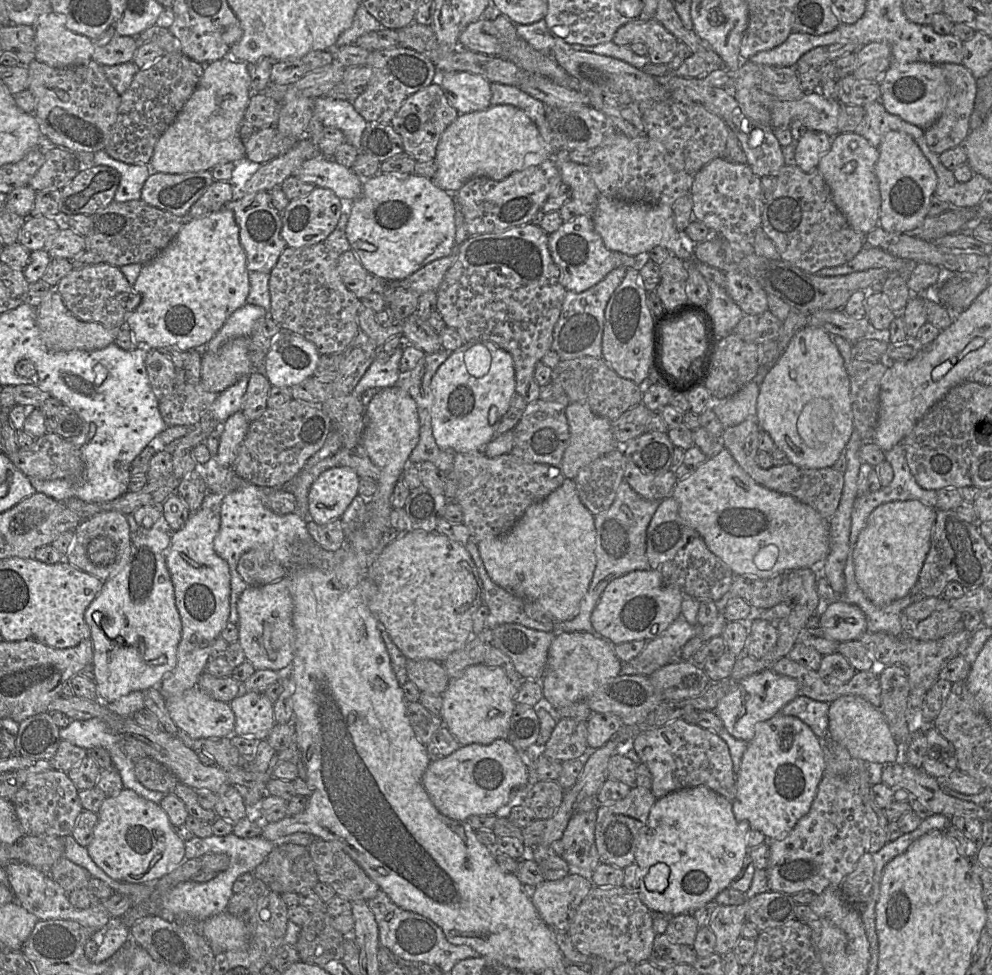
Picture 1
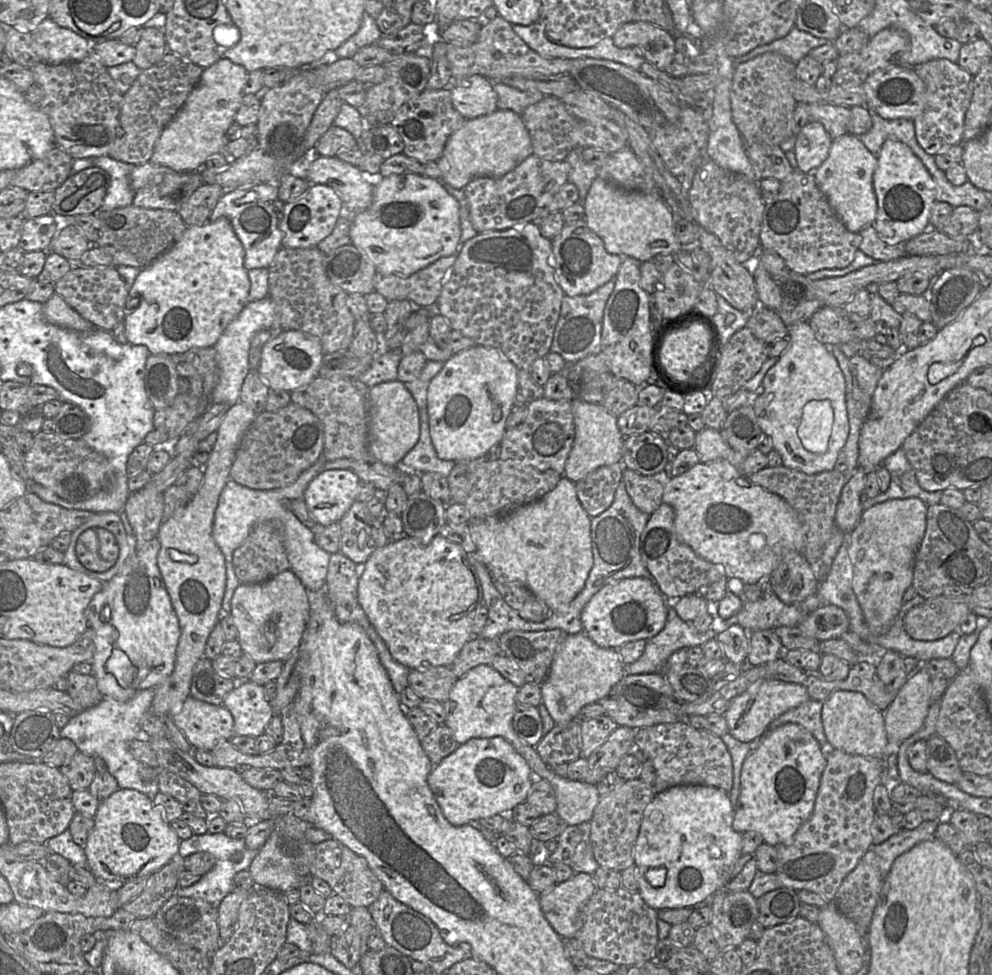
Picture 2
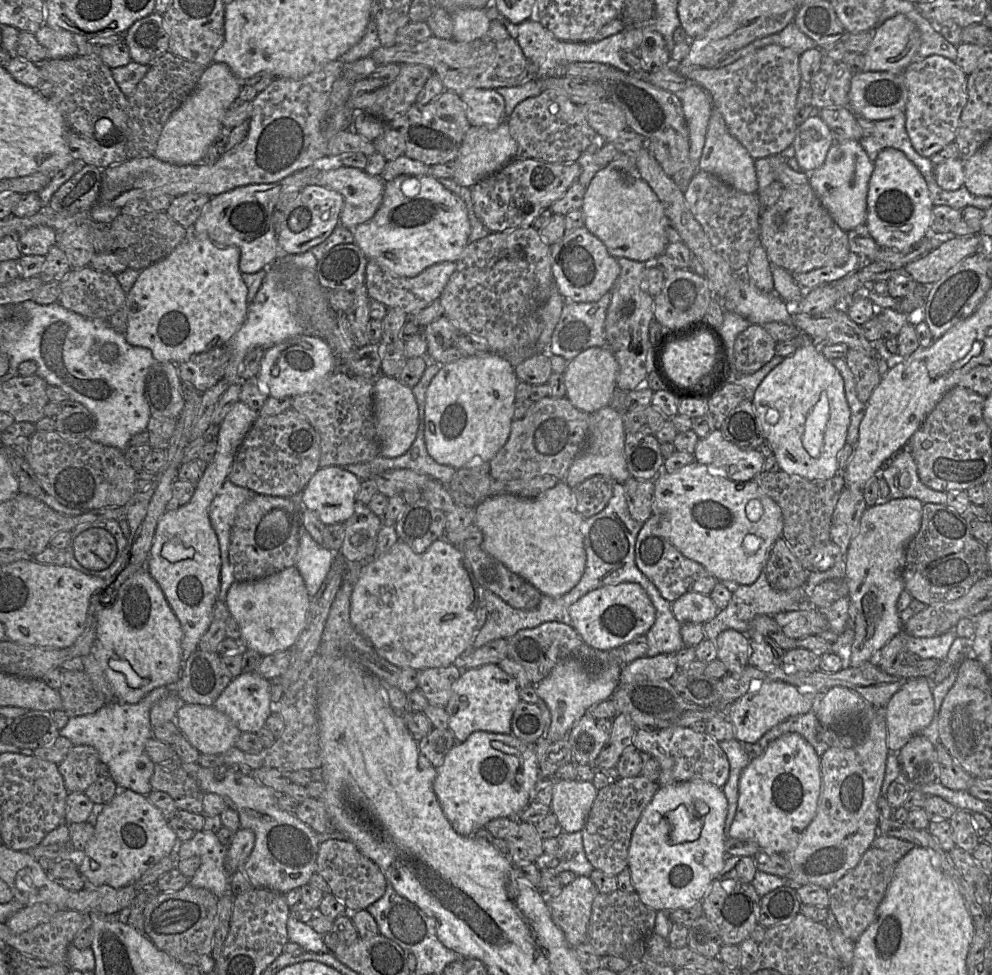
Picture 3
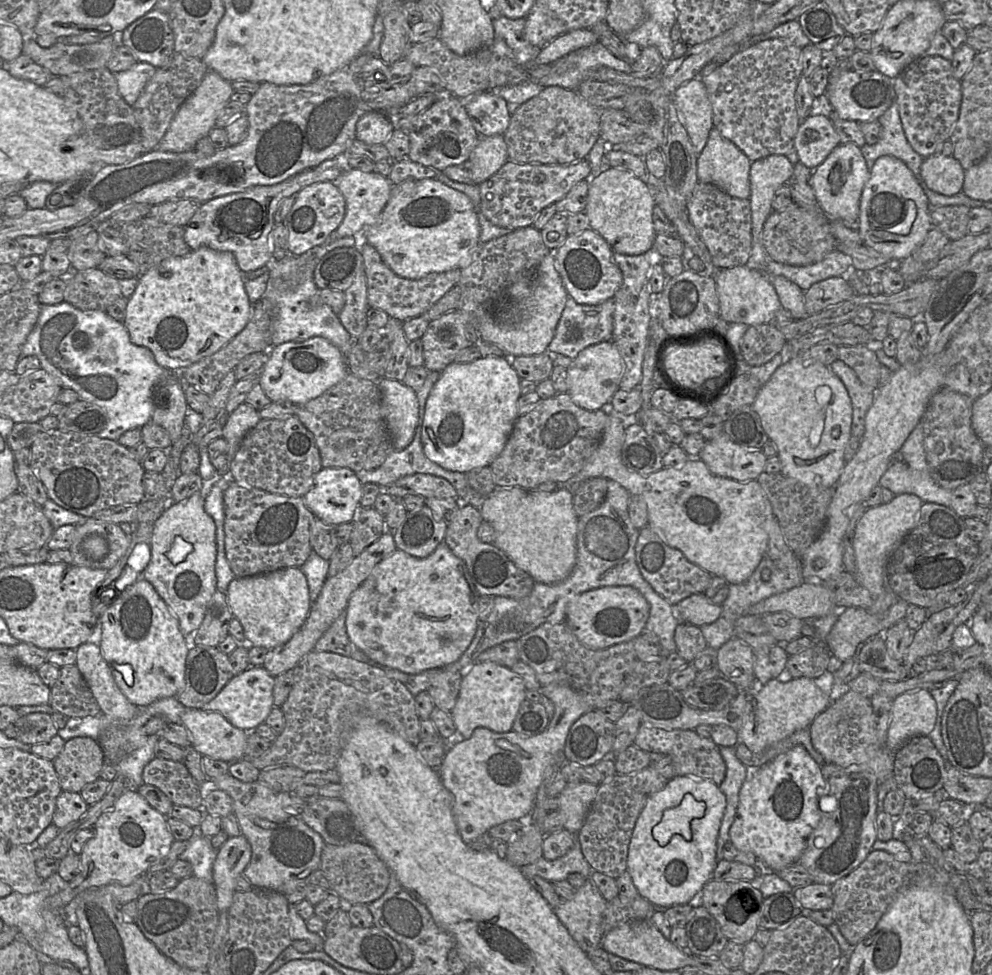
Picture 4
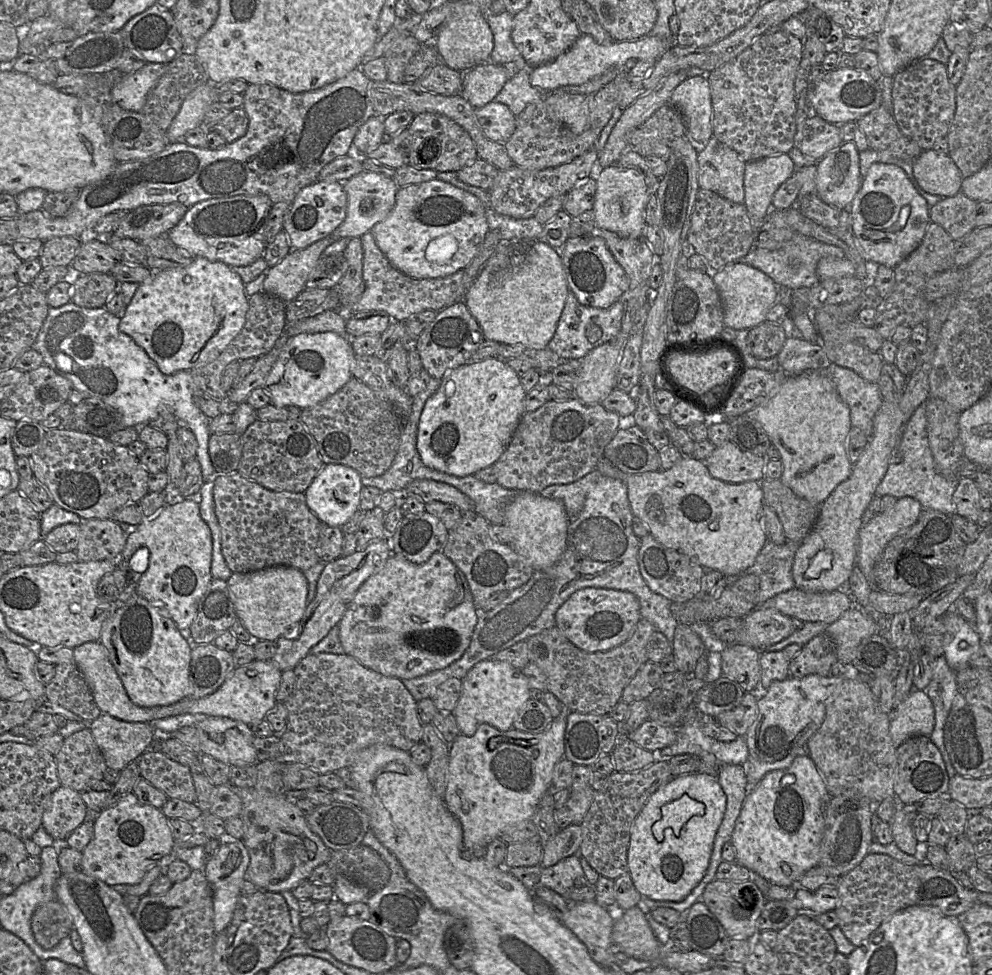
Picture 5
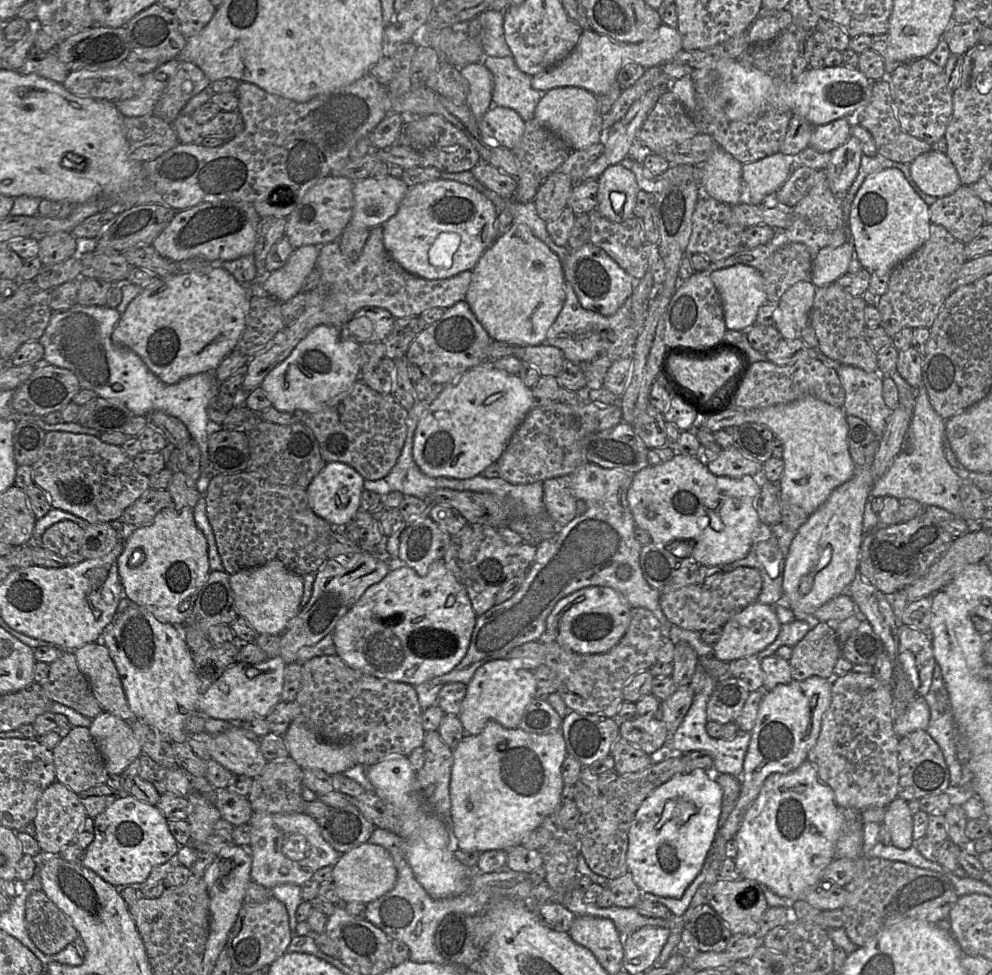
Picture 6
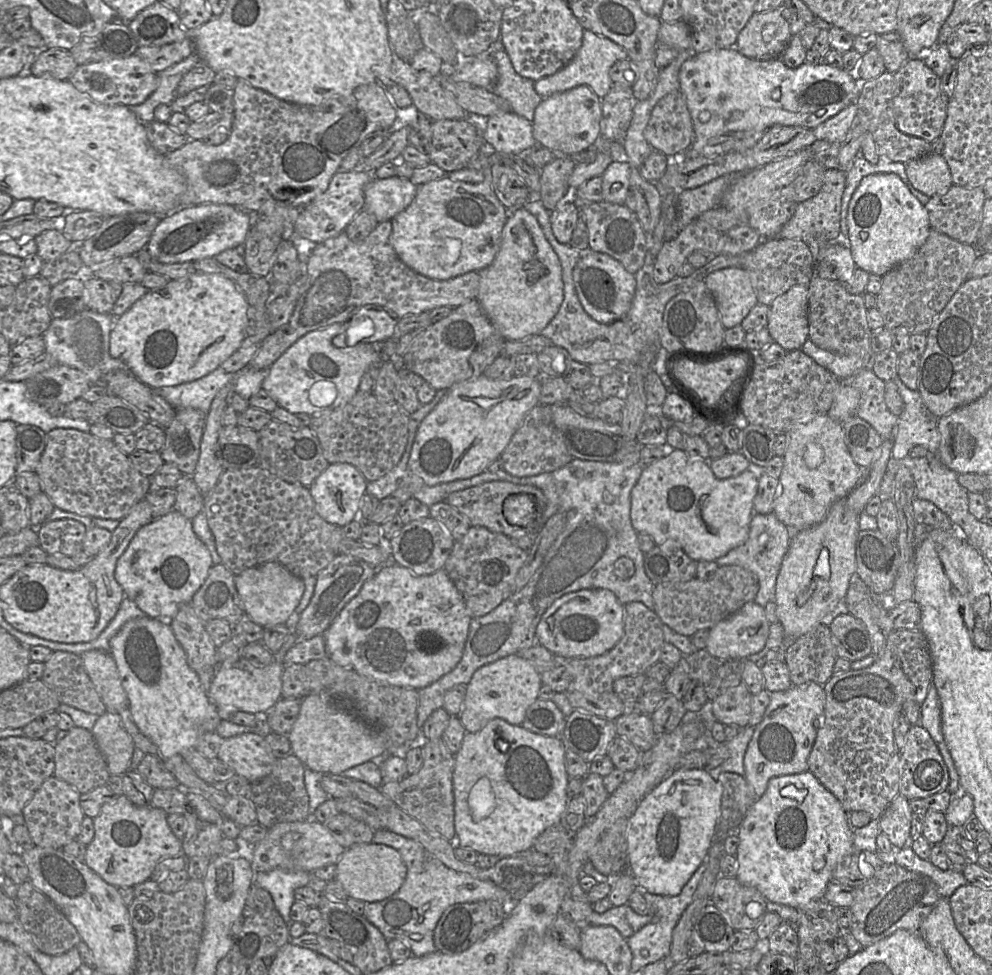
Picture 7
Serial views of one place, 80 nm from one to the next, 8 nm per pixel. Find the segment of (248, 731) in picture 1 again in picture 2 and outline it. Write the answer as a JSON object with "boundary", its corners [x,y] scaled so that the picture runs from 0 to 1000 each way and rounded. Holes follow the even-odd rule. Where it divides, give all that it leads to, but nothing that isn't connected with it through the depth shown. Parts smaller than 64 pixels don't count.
{"boundary":[[[252,697],[241,698],[224,723],[233,730],[236,753],[240,755],[262,755],[277,733],[266,704]]]}

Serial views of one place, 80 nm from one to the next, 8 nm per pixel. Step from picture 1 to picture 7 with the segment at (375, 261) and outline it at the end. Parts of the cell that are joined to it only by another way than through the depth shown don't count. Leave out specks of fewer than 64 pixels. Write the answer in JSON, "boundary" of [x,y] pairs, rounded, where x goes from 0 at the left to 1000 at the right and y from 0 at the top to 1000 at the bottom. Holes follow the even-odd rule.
{"boundary":[[[487,172],[486,175],[489,177],[489,185],[483,189],[456,186],[448,181],[420,191],[415,208],[394,226],[393,249],[410,274],[433,286],[453,287],[474,278],[485,278],[497,269],[511,226],[510,213],[495,191],[494,172]]]}

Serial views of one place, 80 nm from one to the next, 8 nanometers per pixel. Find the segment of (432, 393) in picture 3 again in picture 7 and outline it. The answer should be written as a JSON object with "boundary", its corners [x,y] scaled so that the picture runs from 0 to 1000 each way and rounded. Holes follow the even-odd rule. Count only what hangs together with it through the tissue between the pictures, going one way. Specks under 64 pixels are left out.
{"boundary":[[[545,383],[541,387],[517,386],[512,390],[494,389],[484,384],[451,399],[450,405],[420,441],[412,470],[413,484],[431,498],[474,490],[488,484],[493,476],[504,469],[530,425],[543,414],[545,388]]]}

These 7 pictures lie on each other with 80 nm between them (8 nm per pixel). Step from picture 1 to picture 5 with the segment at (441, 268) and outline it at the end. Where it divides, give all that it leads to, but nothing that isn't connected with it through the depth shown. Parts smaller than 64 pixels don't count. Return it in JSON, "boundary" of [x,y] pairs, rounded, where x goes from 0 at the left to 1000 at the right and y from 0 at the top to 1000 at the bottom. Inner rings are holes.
{"boundary":[[[374,237],[364,243],[366,255],[366,288],[367,299],[363,308],[357,313],[356,321],[370,318],[388,319],[395,329],[407,330],[417,322],[427,318],[444,318],[460,310],[460,299],[464,294],[468,277],[456,282],[439,286],[418,286],[399,276],[379,250]]]}

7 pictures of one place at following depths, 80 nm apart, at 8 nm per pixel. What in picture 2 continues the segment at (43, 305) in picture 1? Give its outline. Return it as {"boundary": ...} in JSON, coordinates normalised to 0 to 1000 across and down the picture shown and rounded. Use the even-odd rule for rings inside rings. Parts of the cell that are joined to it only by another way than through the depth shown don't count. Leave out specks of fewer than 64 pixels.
{"boundary":[[[57,301],[43,313],[44,326],[51,332],[80,341],[96,337],[92,330],[83,326]]]}

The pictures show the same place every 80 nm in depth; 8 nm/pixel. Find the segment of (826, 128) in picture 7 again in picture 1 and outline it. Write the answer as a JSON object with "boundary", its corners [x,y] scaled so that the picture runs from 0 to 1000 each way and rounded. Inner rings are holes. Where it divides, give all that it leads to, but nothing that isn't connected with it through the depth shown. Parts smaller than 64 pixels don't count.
{"boundary":[[[814,133],[802,146],[802,169],[811,177],[819,176],[837,154],[839,141],[831,135]]]}

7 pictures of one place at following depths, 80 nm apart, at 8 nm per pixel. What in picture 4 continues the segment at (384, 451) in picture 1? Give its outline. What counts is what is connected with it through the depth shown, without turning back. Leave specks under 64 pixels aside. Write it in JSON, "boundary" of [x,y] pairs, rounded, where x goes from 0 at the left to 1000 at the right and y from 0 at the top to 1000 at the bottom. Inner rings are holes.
{"boundary":[[[386,387],[380,393],[385,405],[386,426],[395,458],[406,462],[416,451],[421,432],[419,402],[405,391]]]}

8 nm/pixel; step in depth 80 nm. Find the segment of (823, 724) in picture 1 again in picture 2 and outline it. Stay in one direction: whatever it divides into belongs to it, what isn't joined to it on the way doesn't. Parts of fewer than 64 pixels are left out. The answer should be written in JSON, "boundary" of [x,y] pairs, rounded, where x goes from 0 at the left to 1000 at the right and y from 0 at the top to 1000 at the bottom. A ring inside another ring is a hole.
{"boundary":[[[816,717],[779,738],[774,744],[772,751],[792,742],[801,742],[814,748],[830,766],[835,759],[828,738],[829,725],[830,719]]]}

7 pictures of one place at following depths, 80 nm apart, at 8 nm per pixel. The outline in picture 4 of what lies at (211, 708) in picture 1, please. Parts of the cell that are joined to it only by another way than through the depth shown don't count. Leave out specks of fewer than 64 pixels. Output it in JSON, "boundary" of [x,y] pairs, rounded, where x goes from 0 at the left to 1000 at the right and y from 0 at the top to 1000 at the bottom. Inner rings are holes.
{"boundary":[[[189,726],[182,742],[191,751],[193,765],[203,774],[230,783],[247,776],[250,751],[235,745],[221,730]]]}

